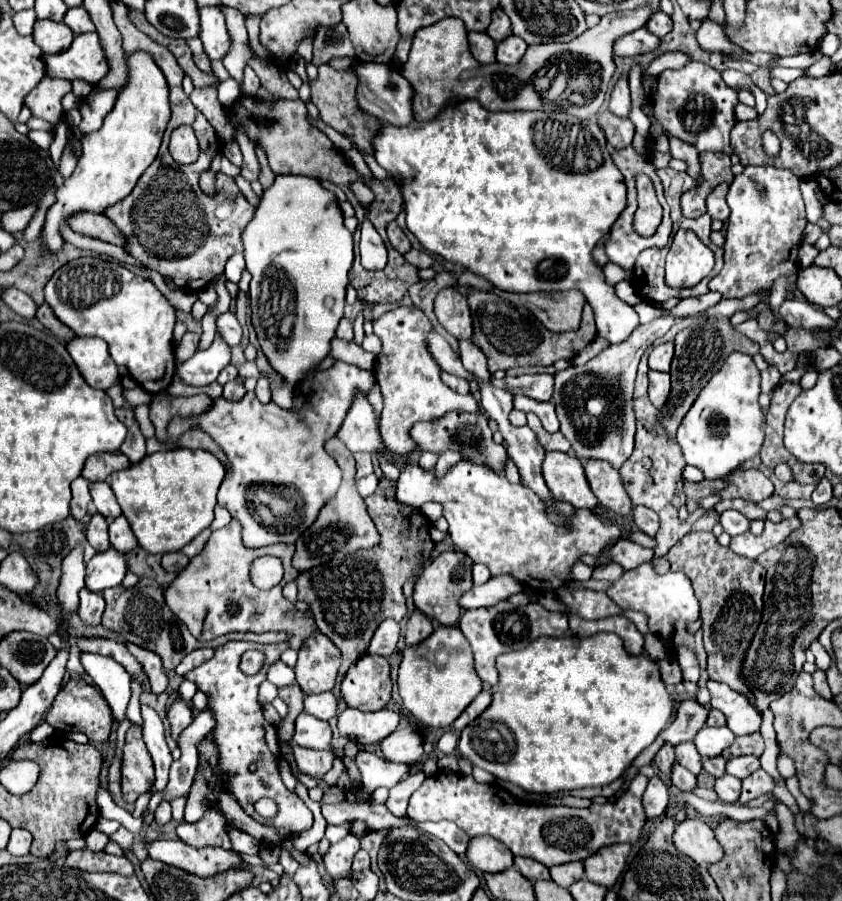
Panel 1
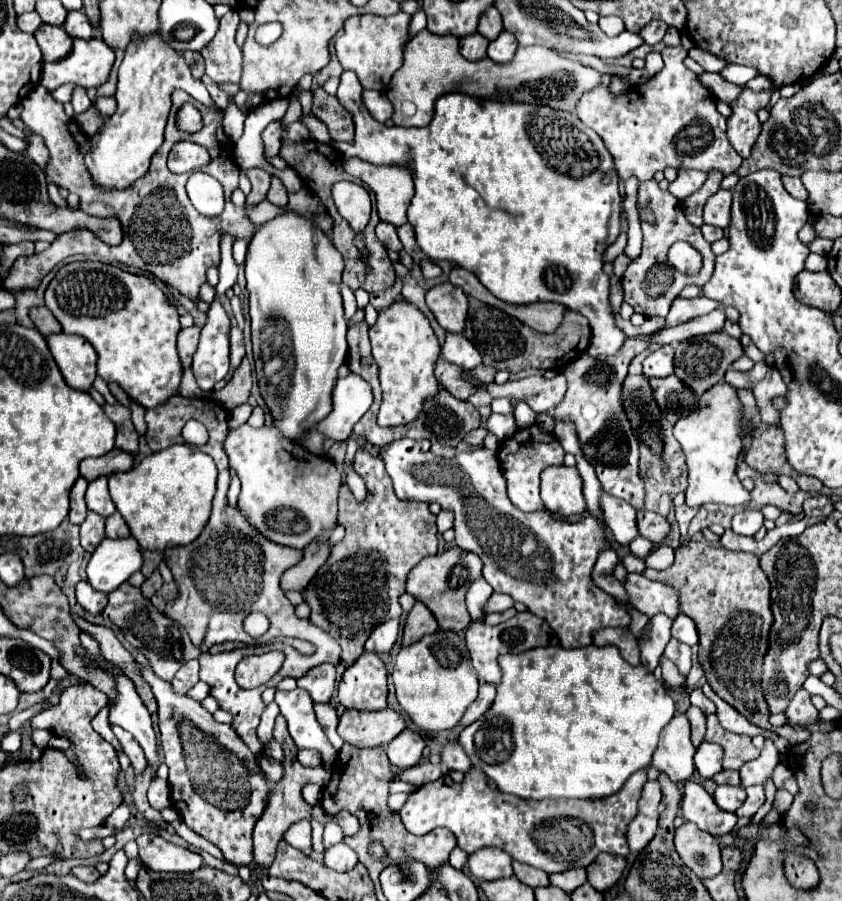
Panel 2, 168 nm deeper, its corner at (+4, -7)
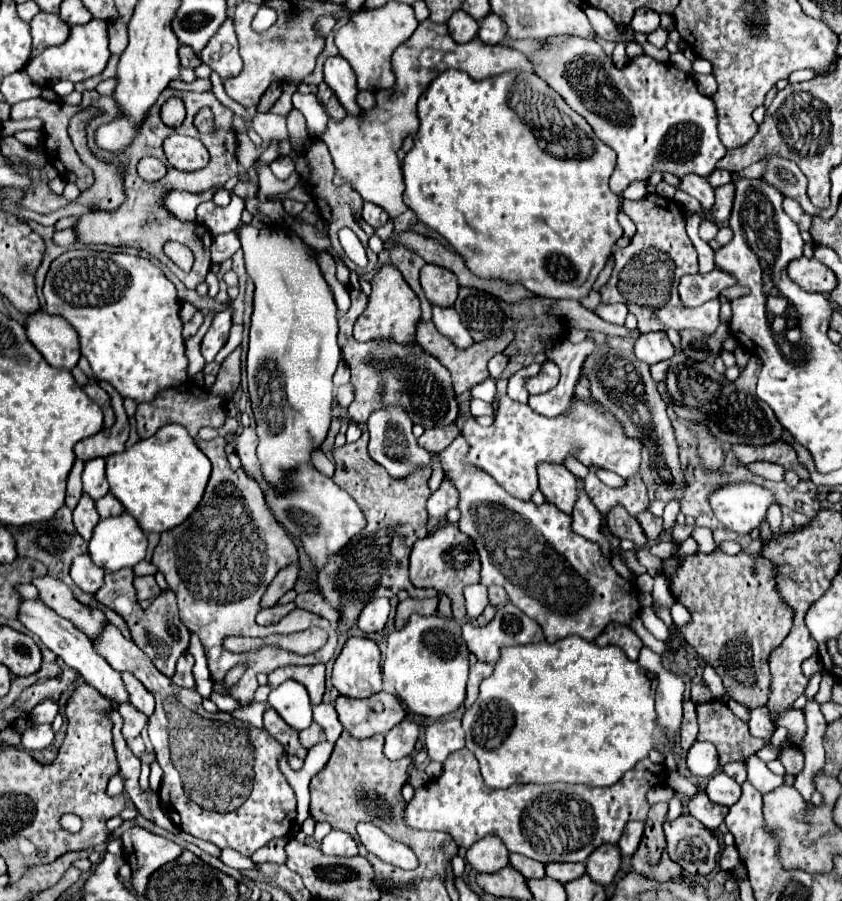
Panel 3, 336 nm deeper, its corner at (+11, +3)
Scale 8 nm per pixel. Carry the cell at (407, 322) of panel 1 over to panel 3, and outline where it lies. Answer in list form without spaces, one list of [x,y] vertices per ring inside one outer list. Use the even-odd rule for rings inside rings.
[[[392,264],[382,266],[372,282],[372,294],[368,296],[368,306],[354,324],[354,338],[358,342],[368,342],[374,338],[388,338],[400,344],[412,344],[416,334],[416,322],[420,320],[420,302],[408,282],[402,278],[402,272]]]

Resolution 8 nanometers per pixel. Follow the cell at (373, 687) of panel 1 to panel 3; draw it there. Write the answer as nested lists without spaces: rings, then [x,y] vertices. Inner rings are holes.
[[[350,636],[332,670],[332,684],[342,696],[366,698],[382,690],[380,648],[372,638]]]

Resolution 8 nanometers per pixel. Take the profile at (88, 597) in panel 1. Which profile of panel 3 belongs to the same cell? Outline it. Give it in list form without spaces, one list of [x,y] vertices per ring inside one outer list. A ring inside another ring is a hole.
[[[82,554],[74,560],[72,564],[72,570],[70,570],[70,576],[72,580],[88,594],[96,594],[104,582],[104,570],[100,570],[88,554]]]

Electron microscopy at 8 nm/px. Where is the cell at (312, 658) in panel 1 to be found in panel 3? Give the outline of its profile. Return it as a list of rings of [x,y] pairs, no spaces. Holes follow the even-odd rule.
[[[312,664],[312,666],[284,666],[276,668],[272,674],[268,674],[268,684],[276,688],[284,680],[296,680],[306,686],[312,704],[322,702],[324,694],[324,664]]]

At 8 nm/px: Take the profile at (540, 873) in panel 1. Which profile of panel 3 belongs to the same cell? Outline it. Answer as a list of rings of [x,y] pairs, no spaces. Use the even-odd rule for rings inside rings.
[[[510,854],[510,864],[528,880],[528,878],[544,878],[546,872],[544,872],[544,864],[536,862],[536,860],[530,860],[526,856],[520,856],[520,854]]]

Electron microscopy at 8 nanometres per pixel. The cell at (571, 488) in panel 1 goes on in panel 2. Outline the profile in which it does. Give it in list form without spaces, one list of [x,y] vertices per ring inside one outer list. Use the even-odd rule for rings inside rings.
[[[549,466],[541,474],[541,498],[547,510],[565,518],[587,510],[583,498],[583,478],[575,466]]]

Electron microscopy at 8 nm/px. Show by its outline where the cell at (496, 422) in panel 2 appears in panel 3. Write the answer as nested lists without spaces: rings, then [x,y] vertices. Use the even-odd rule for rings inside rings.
[[[472,398],[472,400],[470,400],[470,414],[472,414],[472,416],[486,416],[486,414],[492,414],[492,404]]]

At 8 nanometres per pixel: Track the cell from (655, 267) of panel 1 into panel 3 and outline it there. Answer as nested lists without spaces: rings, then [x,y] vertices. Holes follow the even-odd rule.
[[[646,194],[640,200],[622,200],[622,210],[636,224],[636,234],[626,248],[614,252],[614,270],[606,286],[602,286],[602,302],[624,302],[628,312],[638,318],[640,332],[666,332],[696,328],[712,336],[720,325],[718,299],[710,300],[697,308],[686,308],[678,298],[678,282],[684,274],[698,272],[696,250],[686,234],[686,218],[682,208],[658,194]],[[668,214],[668,216],[666,216]],[[620,284],[620,286],[618,286]]]

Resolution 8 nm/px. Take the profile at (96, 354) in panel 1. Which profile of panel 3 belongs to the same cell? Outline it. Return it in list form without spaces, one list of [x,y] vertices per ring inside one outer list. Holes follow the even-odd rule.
[[[36,310],[26,318],[26,336],[50,366],[72,370],[80,358],[76,330],[60,316]]]

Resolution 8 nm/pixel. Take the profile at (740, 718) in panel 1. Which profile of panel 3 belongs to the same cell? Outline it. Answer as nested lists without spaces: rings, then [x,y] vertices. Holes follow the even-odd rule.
[[[706,666],[706,668],[704,668],[702,680],[704,680],[704,684],[710,688],[714,700],[724,700],[724,702],[728,700],[726,690],[724,690],[724,684],[722,684],[722,678],[716,674],[716,670],[714,670],[712,666]]]

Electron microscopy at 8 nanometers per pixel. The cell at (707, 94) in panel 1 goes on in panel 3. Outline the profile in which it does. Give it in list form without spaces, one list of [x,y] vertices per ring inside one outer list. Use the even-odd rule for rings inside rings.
[[[578,36],[546,38],[542,40],[542,46],[528,58],[536,74],[546,80],[548,86],[560,96],[564,96],[564,100],[586,118],[596,136],[618,154],[618,164],[610,178],[610,188],[616,194],[622,194],[632,182],[648,180],[652,172],[670,172],[678,178],[684,178],[686,174],[706,176],[716,168],[716,162],[726,156],[726,148],[718,138],[714,102],[698,92],[692,76],[676,70],[670,64],[658,62],[648,54],[640,54],[626,66],[616,68],[612,58],[596,40]]]

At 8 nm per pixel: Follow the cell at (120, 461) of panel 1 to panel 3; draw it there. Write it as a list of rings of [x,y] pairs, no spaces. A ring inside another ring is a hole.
[[[100,382],[100,386],[110,394],[112,398],[112,408],[114,408],[114,414],[116,414],[116,422],[114,426],[110,428],[102,428],[98,434],[90,436],[90,438],[84,438],[80,440],[76,446],[74,446],[74,454],[76,458],[80,460],[92,460],[92,458],[106,458],[110,454],[116,454],[116,452],[122,452],[124,450],[124,444],[128,440],[128,416],[124,412],[124,406],[122,406],[122,396],[116,392],[116,388],[112,388],[112,384],[108,382]]]

